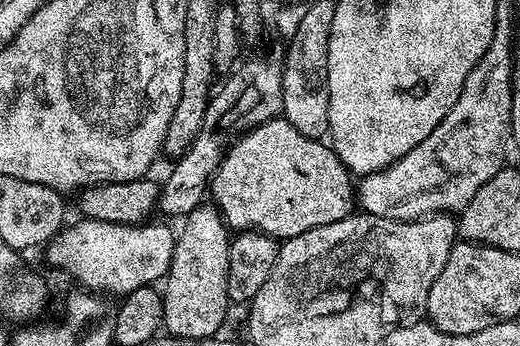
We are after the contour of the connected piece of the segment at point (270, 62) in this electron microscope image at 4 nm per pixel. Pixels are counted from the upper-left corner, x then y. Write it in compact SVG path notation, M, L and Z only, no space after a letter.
M280 49L270 54L261 54L250 62L242 61L228 75L225 83L216 87L215 93L207 104L199 136L191 140L191 148L176 159L173 171L159 186L157 210L169 218L184 219L196 206L202 205L207 198L207 187L213 181L213 174L221 167L225 151L248 130L254 130L272 118L282 117L283 108L283 70L285 60Z

